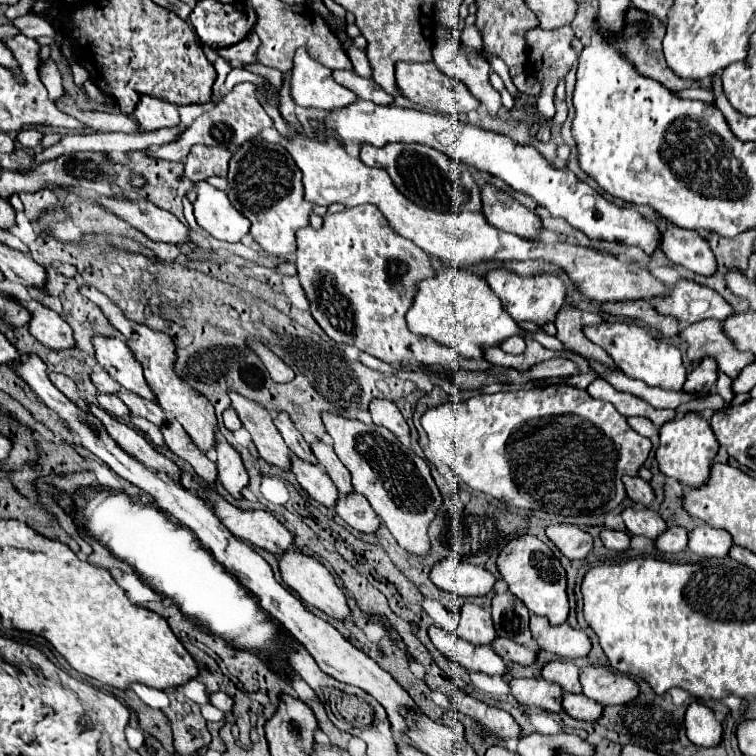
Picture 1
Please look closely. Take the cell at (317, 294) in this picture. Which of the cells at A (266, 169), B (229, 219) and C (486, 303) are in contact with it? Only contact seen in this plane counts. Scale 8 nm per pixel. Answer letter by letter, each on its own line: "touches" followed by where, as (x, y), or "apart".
A: touches (295, 239)
B: apart
C: touches (432, 338)

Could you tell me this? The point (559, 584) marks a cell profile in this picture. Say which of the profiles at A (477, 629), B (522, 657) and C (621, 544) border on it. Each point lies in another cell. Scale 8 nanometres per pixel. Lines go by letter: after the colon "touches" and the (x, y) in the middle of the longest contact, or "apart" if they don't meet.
A: apart
B: apart
C: apart

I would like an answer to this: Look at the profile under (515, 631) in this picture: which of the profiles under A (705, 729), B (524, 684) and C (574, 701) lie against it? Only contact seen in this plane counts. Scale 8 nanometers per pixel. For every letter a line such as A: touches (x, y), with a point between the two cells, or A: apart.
A: apart
B: apart
C: apart

